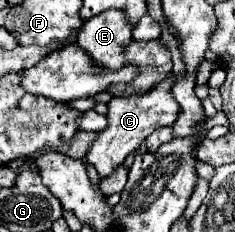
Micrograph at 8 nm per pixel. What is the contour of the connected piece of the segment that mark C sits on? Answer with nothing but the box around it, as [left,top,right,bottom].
[84,78,176,178]

